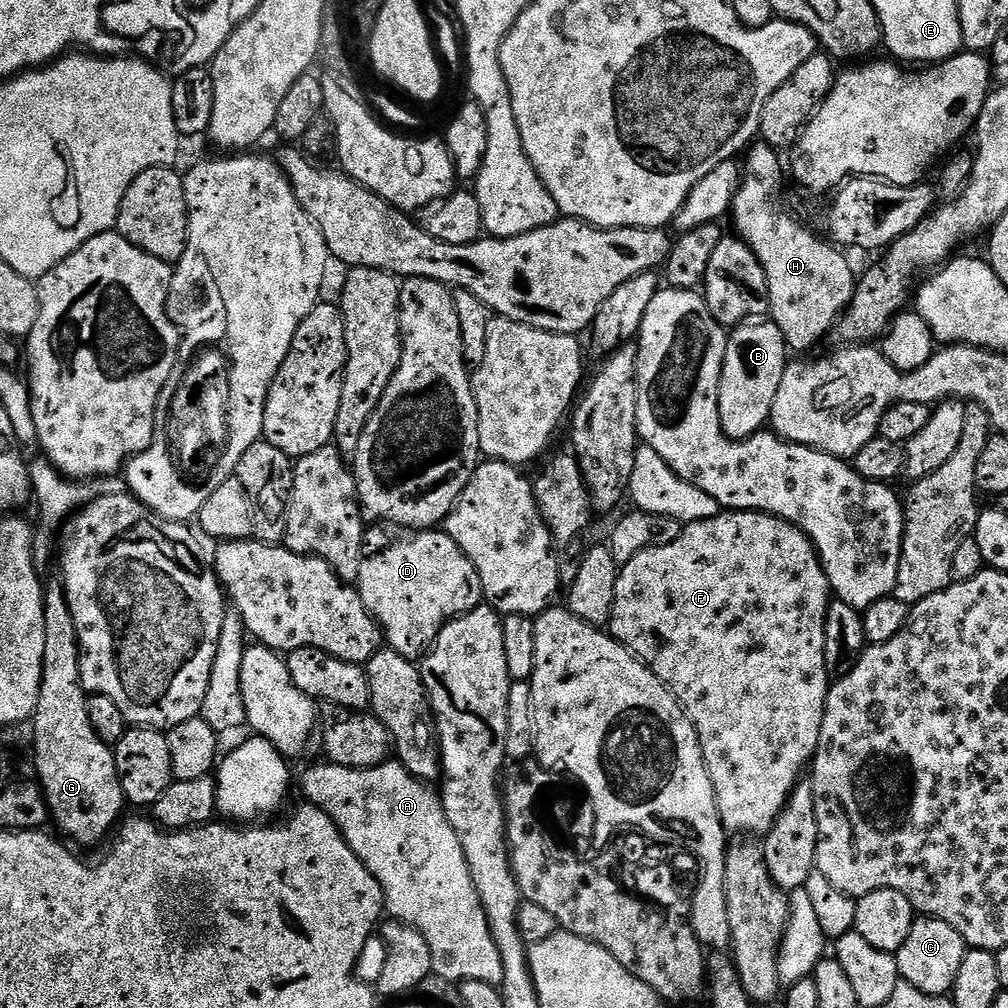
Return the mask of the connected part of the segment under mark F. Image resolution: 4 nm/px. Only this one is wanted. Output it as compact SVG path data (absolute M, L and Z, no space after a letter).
M722 510L714 518L684 524L678 538L674 538L670 546L642 550L642 554L630 558L630 562L623 564L617 571L610 635L623 648L627 648L637 660L641 660L666 685L696 728L706 762L706 770L714 786L721 824L728 834L745 832L748 835L745 837L760 838L769 832L776 819L779 818L781 810L788 805L793 790L800 783L806 769L816 756L830 687L830 677L826 666L824 623L832 595L833 591L828 584L826 570L822 566L820 555L816 553L810 537L801 528L796 528L790 522L779 520L778 517L765 512Z

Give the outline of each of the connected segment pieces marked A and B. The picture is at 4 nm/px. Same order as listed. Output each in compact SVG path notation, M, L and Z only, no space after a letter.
M321 762L305 770L300 788L304 791L303 799L332 819L350 850L354 850L366 870L374 874L384 891L387 915L408 924L418 930L422 938L426 938L435 975L470 984L503 985L500 951L498 946L494 946L494 938L486 922L486 910L474 886L474 878L470 878L470 866L466 862L466 854L462 854L462 842L458 842L458 834L454 834L454 826L450 826L446 818L439 795L433 789L431 792L425 781L414 778L410 770L398 762L373 768L347 768Z
M749 322L731 329L718 390L720 425L731 440L748 442L765 431L772 418L778 386L782 386L782 374L789 363L790 349L776 324Z

